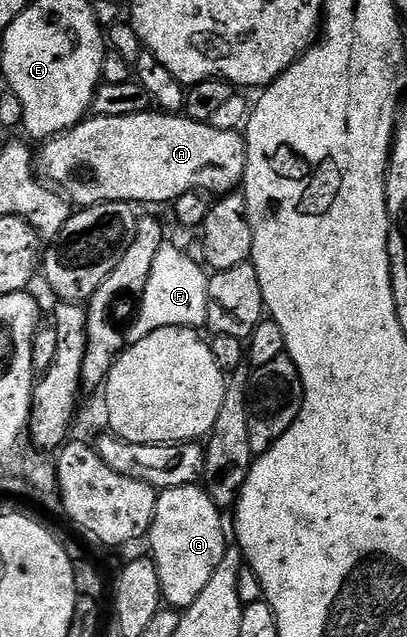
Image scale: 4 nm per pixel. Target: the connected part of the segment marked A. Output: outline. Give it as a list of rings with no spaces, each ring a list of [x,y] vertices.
[[[157,109],[127,117],[107,117],[106,115],[86,117],[70,131],[54,135],[42,147],[45,148],[39,151],[35,159],[40,174],[58,192],[64,193],[70,204],[81,209],[94,207],[100,203],[130,205],[165,203],[169,205],[174,199],[183,197],[183,193],[192,191],[220,197],[236,192],[244,184],[247,169],[245,136],[241,131],[215,129],[212,122],[200,123],[181,113],[162,113]]]

